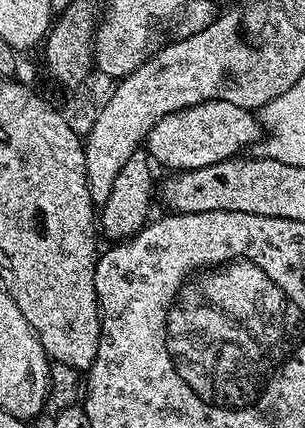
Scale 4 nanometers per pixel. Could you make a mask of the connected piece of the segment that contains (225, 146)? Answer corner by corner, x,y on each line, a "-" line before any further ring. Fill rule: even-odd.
207,99
188,109
168,113
156,121
144,144
149,158
155,164
171,167
171,172
191,171
208,165
216,165
225,159
241,156
249,143
259,140
260,124
253,110
232,105
232,101
-
158,162
158,163
157,163

